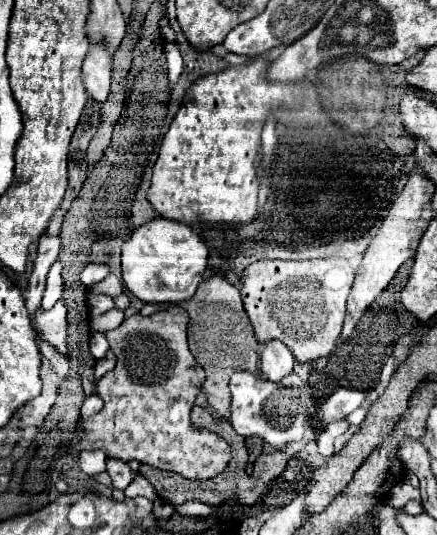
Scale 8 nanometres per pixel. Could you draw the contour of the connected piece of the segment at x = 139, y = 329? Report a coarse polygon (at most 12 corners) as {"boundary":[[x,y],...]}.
{"boundary":[[189,314],[105,332],[117,356],[67,454],[207,480],[229,444],[191,428]]}

